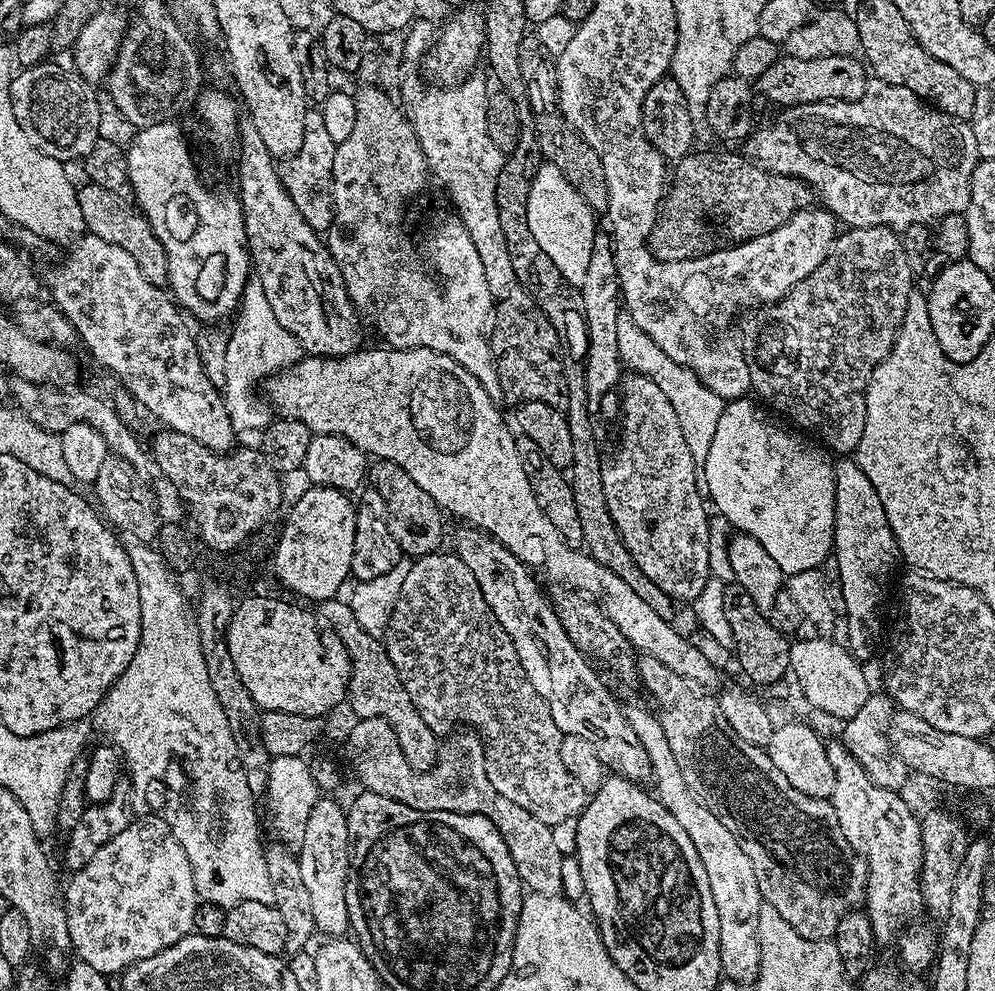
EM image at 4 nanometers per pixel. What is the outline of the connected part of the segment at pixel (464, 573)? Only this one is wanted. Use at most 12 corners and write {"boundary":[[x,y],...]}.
{"boundary":[[460,556],[411,561],[382,643],[433,733],[479,734],[551,828],[588,795]]}

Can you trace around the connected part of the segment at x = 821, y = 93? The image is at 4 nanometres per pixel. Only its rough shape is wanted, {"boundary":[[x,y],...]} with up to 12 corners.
{"boundary":[[781,55],[758,92],[784,108],[860,100],[856,56]]}

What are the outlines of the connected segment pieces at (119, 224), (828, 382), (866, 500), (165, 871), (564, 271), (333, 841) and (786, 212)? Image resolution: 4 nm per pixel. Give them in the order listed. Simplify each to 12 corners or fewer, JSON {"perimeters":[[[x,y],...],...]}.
{"perimeters":[[[91,182],[76,197],[85,229],[122,246],[167,285],[166,253],[144,215]],[[848,228],[745,326],[751,391],[833,453],[914,291],[893,229]],[[855,459],[835,470],[836,560],[846,646],[874,652],[900,562]],[[133,819],[63,894],[72,952],[105,974],[193,935],[190,858]],[[544,162],[526,222],[573,286],[586,282],[598,231],[582,194]],[[317,799],[298,857],[315,931],[349,931],[348,813]],[[693,151],[648,237],[659,260],[778,230],[813,203],[804,181]]]}

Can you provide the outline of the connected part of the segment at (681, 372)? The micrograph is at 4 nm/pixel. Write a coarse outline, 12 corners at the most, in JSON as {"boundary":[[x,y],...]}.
{"boundary":[[632,321],[618,350],[674,406],[691,457],[710,455],[726,401],[678,366]]}

